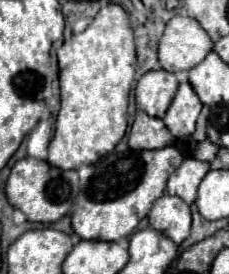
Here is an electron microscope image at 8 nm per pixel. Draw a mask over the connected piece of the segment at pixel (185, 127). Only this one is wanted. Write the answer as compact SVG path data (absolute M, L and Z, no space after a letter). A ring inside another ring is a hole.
M183 82L167 110L167 116L163 118L165 126L175 138L185 138L195 132L195 120L201 112L203 104L189 82Z

